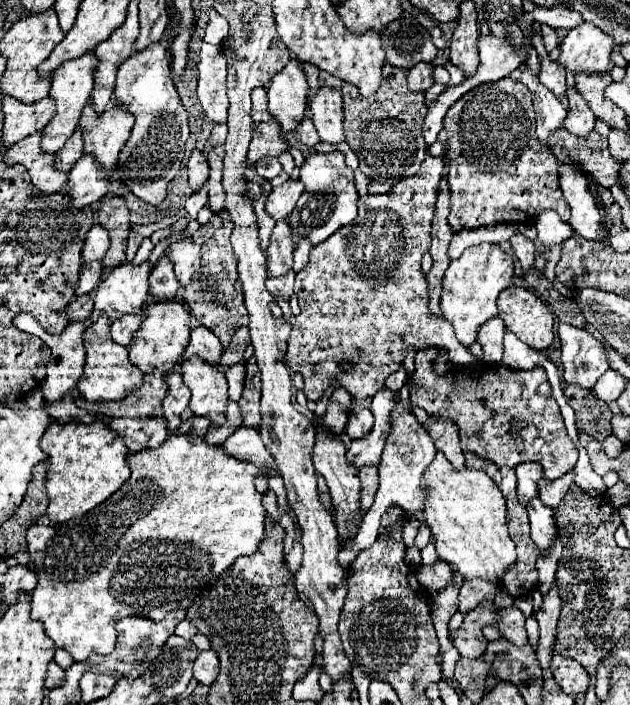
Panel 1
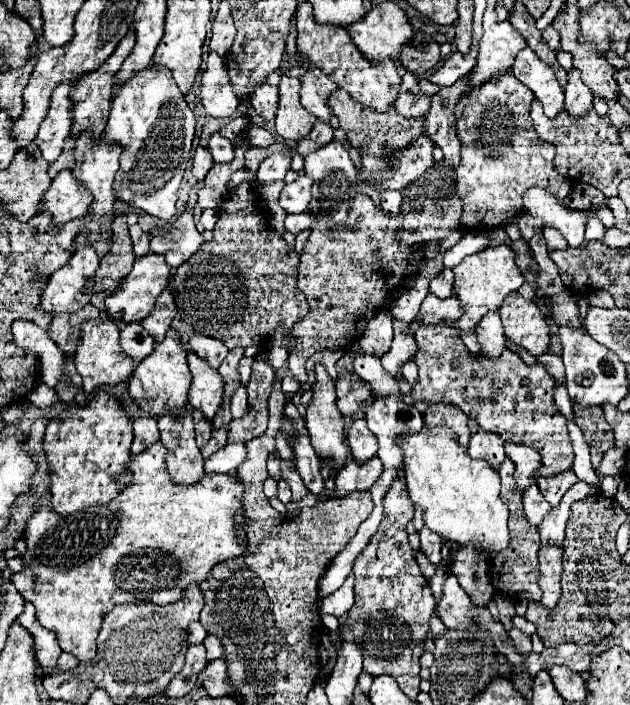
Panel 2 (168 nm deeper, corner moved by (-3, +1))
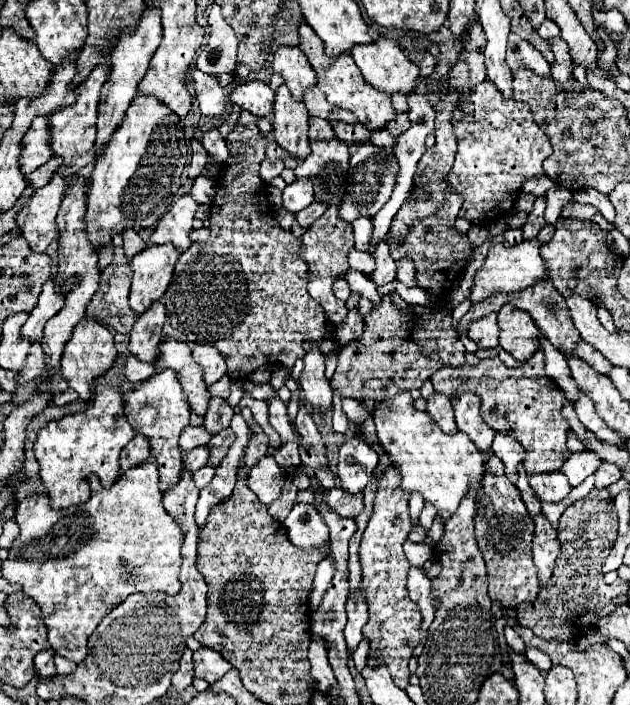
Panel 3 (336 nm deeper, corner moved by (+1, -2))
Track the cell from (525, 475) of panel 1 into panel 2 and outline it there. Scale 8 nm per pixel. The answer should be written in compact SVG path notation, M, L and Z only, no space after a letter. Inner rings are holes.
M506 442L506 454L508 458L514 462L516 466L516 486L520 492L524 492L528 486L530 486L530 480L536 478L536 470L542 462L540 454L532 448L526 448L526 446L512 446L512 442Z

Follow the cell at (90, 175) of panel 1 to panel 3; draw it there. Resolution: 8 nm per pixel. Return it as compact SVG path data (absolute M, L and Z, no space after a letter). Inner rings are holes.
M54 173L52 181L36 189L16 215L16 225L34 253L44 253L44 249L58 237L56 213L64 195L64 187L64 179Z

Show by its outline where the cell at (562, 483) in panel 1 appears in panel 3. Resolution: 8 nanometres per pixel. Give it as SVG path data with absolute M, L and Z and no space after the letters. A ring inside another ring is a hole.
M560 471L530 475L530 487L534 489L534 493L540 501L548 501L548 503L562 501L572 489L568 485L568 479Z

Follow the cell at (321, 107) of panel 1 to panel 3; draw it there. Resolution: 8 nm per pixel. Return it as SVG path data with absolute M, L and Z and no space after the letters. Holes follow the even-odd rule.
M278 47L272 59L272 69L288 85L294 99L302 101L304 89L316 85L314 69L298 47Z

